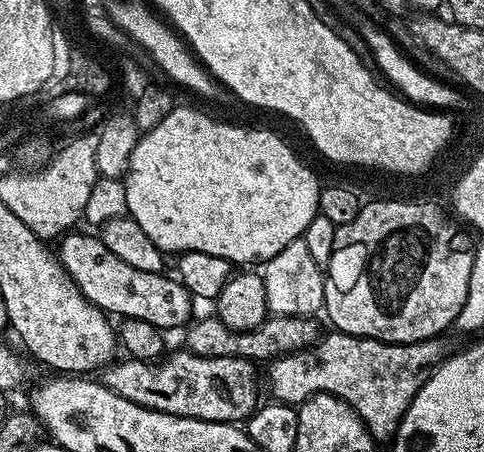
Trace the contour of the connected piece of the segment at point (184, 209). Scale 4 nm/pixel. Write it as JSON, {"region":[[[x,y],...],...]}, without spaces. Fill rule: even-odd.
{"region":[[[174,105],[173,111],[159,120],[150,130],[144,131],[137,139],[137,147],[129,161],[129,173],[123,179],[126,192],[126,208],[128,217],[134,218],[143,228],[143,232],[153,241],[158,250],[168,252],[174,250],[174,255],[180,256],[190,250],[203,252],[211,256],[225,258],[234,264],[240,262],[259,262],[265,264],[277,253],[287,248],[293,241],[300,239],[305,233],[307,224],[317,213],[317,201],[321,195],[321,186],[317,178],[297,159],[297,154],[277,134],[269,130],[248,130],[245,126],[232,126],[229,122],[216,122],[208,118],[201,110],[192,110],[189,106]]]}

